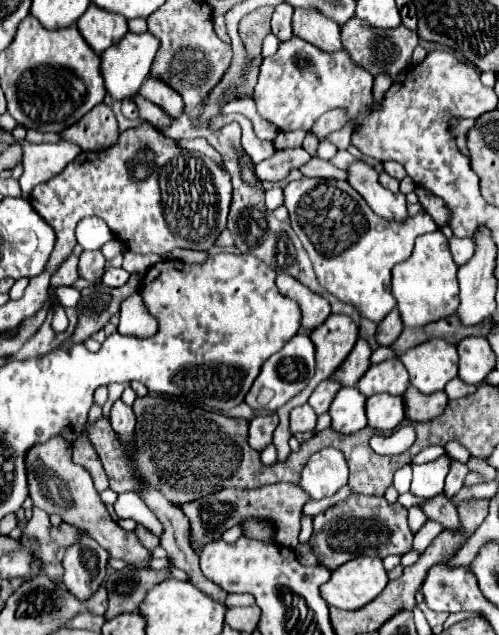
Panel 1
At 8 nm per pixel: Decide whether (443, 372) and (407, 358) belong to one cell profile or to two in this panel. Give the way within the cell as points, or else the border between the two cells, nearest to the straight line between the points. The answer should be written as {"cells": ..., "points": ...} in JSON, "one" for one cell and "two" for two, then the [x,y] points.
{"cells":"one","points":[[425,366]]}

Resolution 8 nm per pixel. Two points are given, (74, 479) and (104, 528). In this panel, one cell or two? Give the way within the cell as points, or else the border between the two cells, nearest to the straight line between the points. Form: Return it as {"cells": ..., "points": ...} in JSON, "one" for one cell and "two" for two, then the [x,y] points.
{"cells":"one","points":[[86,507]]}

